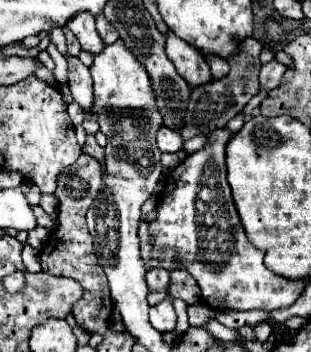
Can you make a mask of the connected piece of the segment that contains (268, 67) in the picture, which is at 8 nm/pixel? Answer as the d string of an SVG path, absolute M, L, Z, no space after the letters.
M271 60L267 64L261 66L261 72L259 72L259 82L261 82L261 90L265 92L271 92L273 88L279 86L281 82L281 76L287 68L283 64L279 64L277 60Z

